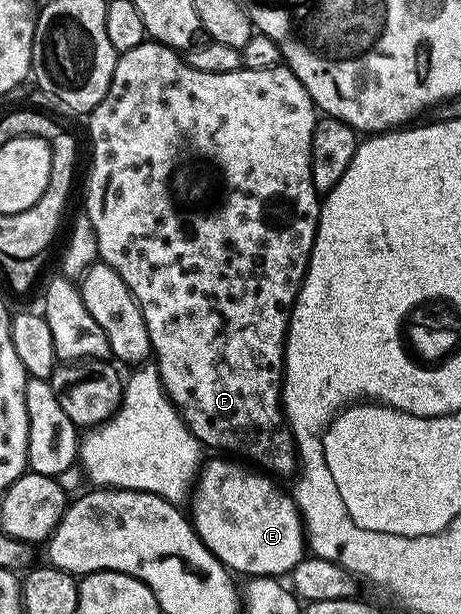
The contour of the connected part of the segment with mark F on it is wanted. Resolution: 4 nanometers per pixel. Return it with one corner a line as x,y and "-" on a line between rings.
148,40
116,57
109,92
105,92
101,104
97,104
91,111
89,121
91,175
87,178
85,217
93,224
99,258
109,264
109,268
113,268
121,280
125,280
129,292
133,292
145,316
153,365
159,372
168,400
177,407
189,432
204,447
212,446
215,449
212,451
226,452
231,456
244,454
248,463
258,464
272,475
294,475
300,461
295,437
283,416
283,345
287,343
291,309
295,306
295,297
299,294
303,277
307,275
319,223
321,198
311,179
311,137
317,121
315,101
301,80
297,80
297,76
285,64
264,70
240,68
220,74
201,72
189,65
180,51
170,50
159,42

